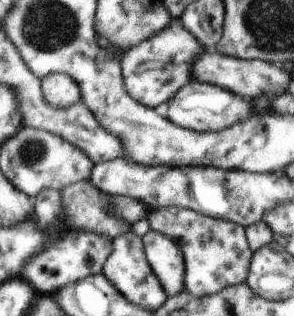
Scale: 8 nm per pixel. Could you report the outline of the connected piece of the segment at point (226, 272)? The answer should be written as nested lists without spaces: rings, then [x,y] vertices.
[[[174,207],[151,209],[146,220],[151,230],[169,237],[183,252],[186,265],[184,289],[191,295],[205,297],[246,283],[253,251],[242,225]]]

